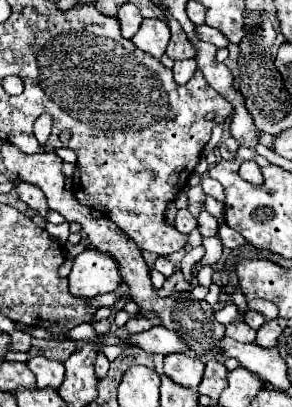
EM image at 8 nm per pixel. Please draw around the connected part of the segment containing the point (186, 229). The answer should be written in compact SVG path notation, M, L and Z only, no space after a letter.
M184 208L184 210L178 210L176 220L174 220L174 226L176 226L182 234L190 234L192 230L198 228L198 222L196 222L196 218Z

